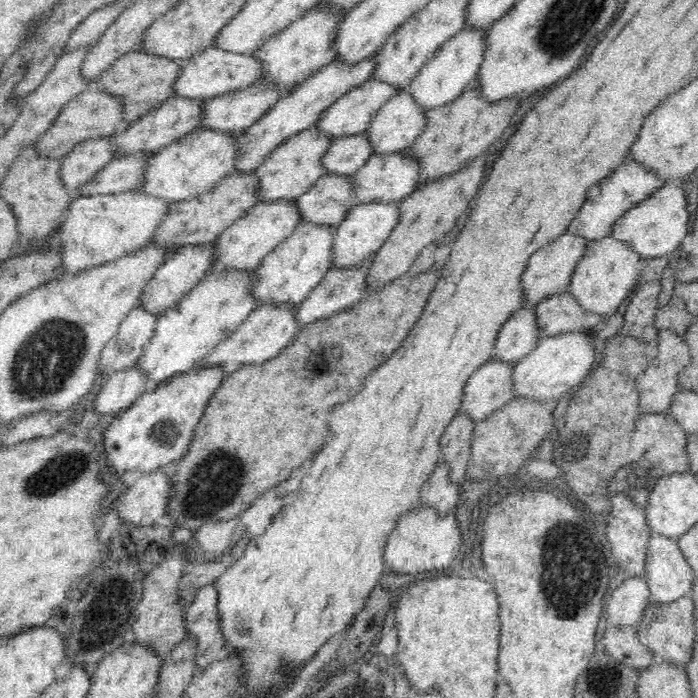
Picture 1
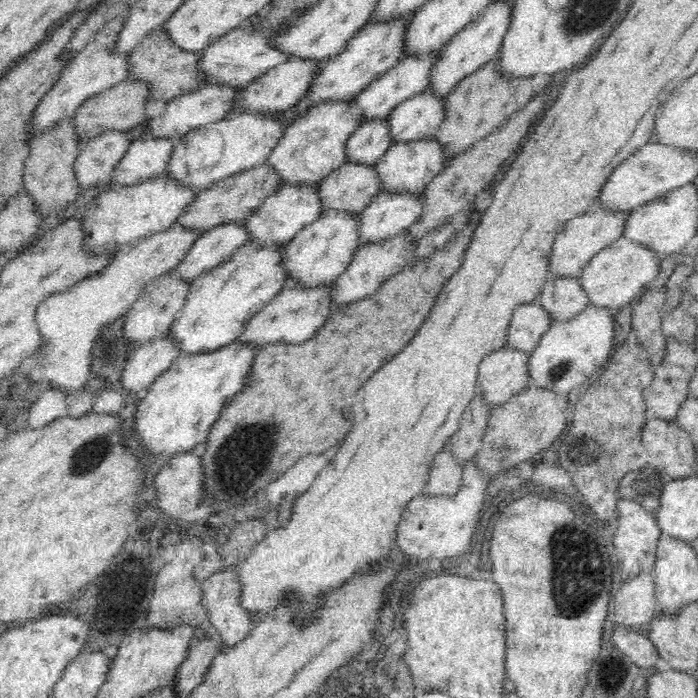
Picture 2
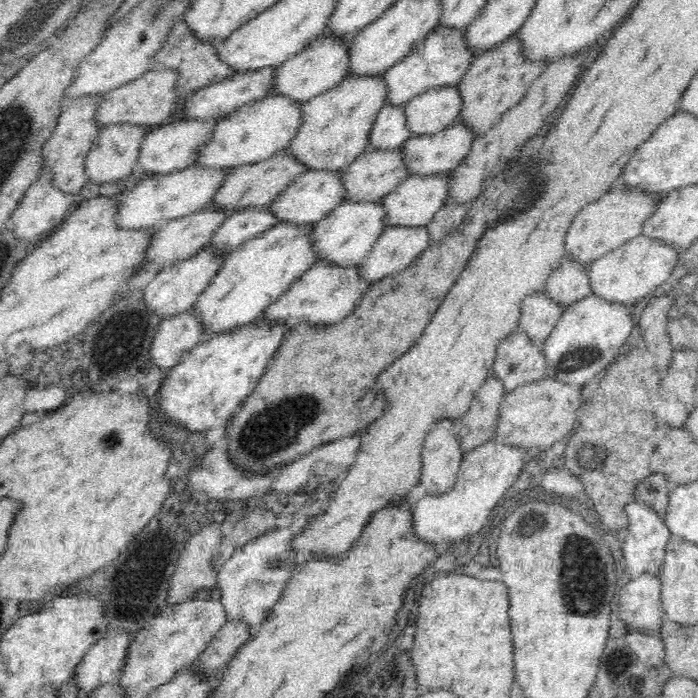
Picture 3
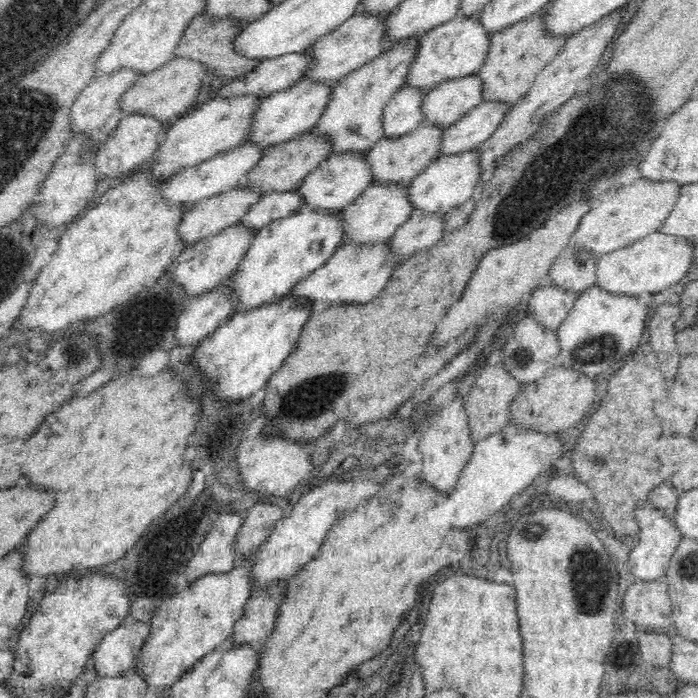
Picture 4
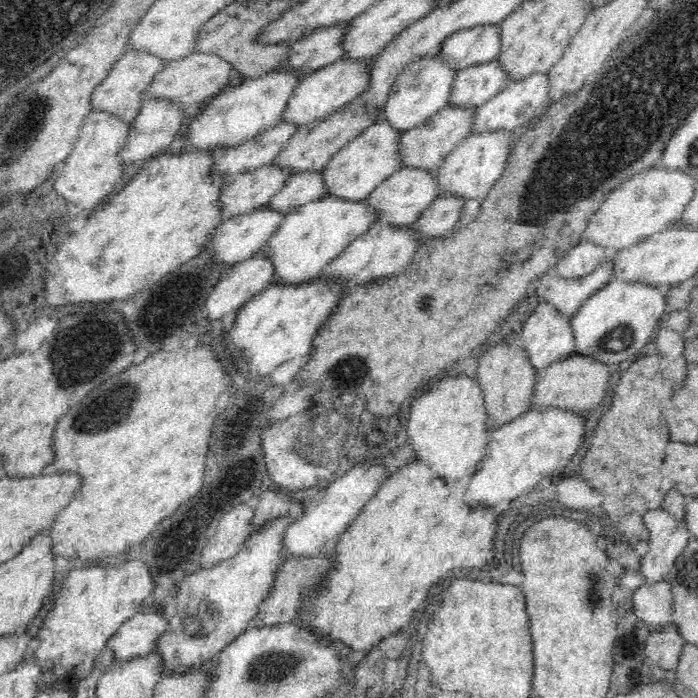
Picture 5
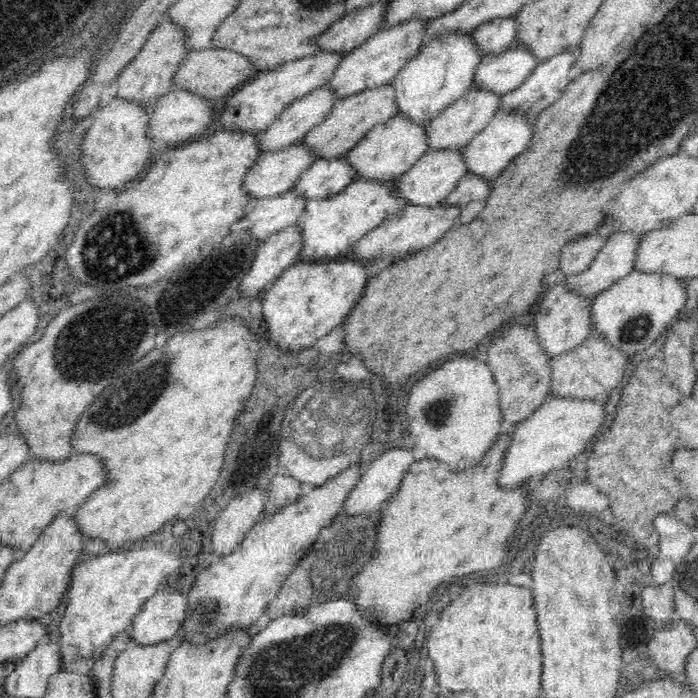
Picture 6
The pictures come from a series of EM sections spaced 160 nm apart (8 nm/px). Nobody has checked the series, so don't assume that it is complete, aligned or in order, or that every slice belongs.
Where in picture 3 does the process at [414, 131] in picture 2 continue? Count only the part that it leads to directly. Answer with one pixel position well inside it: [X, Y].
[434, 110]

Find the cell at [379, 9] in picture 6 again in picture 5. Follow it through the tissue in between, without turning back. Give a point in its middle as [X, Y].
[322, 48]

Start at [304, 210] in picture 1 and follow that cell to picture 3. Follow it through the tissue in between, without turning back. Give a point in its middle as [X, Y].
[372, 175]

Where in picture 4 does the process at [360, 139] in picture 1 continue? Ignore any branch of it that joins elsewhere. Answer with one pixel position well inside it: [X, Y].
[402, 115]

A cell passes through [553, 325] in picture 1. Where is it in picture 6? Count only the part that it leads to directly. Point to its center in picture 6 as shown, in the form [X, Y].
[577, 257]

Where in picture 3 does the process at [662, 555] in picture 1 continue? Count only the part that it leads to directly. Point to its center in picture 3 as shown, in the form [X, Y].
[689, 580]

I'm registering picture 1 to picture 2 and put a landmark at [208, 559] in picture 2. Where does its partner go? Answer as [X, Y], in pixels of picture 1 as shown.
[208, 559]

